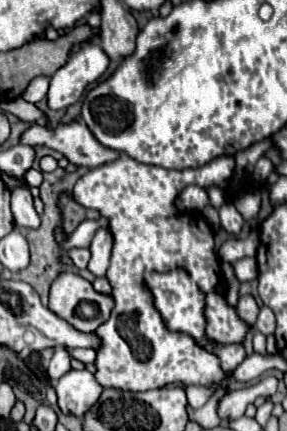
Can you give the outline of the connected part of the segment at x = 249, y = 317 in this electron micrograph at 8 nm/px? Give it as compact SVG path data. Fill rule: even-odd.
M245 295L239 299L237 303L237 315L249 325L249 327L255 327L255 321L257 321L257 315L259 315L259 307L255 303L255 299L251 295Z

